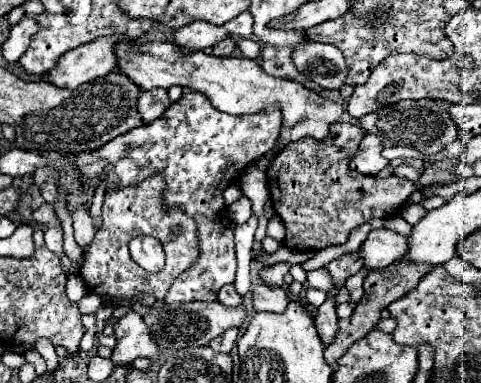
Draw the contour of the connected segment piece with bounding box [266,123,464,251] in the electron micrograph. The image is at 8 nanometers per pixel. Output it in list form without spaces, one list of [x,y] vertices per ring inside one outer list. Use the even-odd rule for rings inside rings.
[[[334,123],[332,125],[332,135],[328,135],[328,139],[324,139],[324,143],[316,143],[316,139],[304,137],[304,139],[292,143],[292,147],[284,147],[284,151],[280,151],[272,159],[272,163],[266,171],[268,173],[268,187],[270,187],[270,197],[272,197],[274,209],[276,209],[278,217],[284,221],[284,227],[286,227],[284,245],[288,249],[318,251],[318,249],[328,247],[328,245],[346,243],[348,235],[354,227],[360,227],[362,223],[370,221],[372,217],[390,217],[390,215],[394,215],[406,203],[410,193],[414,193],[422,185],[452,183],[452,181],[458,179],[454,169],[456,169],[456,165],[460,165],[464,161],[460,157],[442,159],[438,163],[424,163],[424,173],[420,175],[418,183],[412,183],[410,179],[396,177],[396,175],[390,175],[388,179],[376,179],[376,177],[370,177],[370,175],[360,175],[360,173],[352,171],[348,167],[348,163],[350,163],[352,149],[358,147],[362,137],[364,137],[364,131],[358,125]]]

